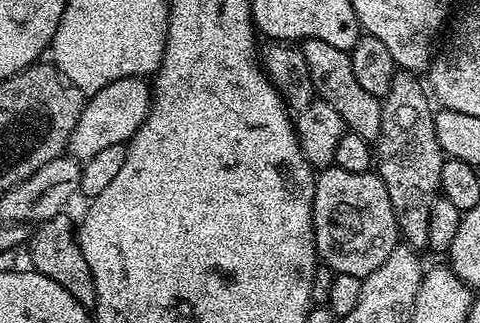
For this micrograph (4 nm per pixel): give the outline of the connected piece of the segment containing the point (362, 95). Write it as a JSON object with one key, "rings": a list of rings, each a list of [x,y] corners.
{"rings":[[[314,38],[304,39],[299,49],[303,60],[307,60],[316,97],[335,108],[337,115],[345,122],[346,131],[363,136],[363,140],[371,144],[376,143],[381,135],[382,99],[371,96],[371,92],[359,88],[359,80],[355,80],[355,72],[351,69],[349,51],[331,48],[331,44]]]}

